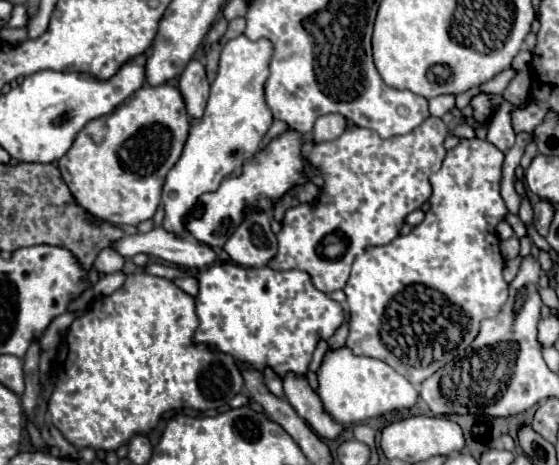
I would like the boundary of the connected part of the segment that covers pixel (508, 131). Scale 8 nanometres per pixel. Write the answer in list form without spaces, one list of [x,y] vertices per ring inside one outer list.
[[[504,103],[500,111],[492,117],[492,123],[488,129],[488,141],[496,145],[500,151],[508,151],[514,145],[516,133],[510,125],[510,111],[512,111],[512,105]]]

